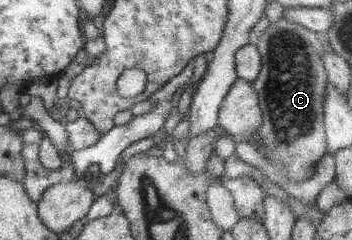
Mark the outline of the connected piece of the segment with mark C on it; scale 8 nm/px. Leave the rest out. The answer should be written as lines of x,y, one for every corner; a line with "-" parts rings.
284,16
276,24
270,24
259,38
255,38
255,45
261,55
262,64
258,78
252,82
252,86
257,92
263,118
261,127
257,131
261,138
256,141
255,147
259,153
261,148
266,151
266,158
281,175
287,177
287,181
306,181
315,173
315,167
321,157
325,154
331,154
328,151
324,128
322,103
328,84
328,75
322,59
323,55
335,54
335,52
333,52
333,48
327,42
324,34
301,27
298,23
286,19

